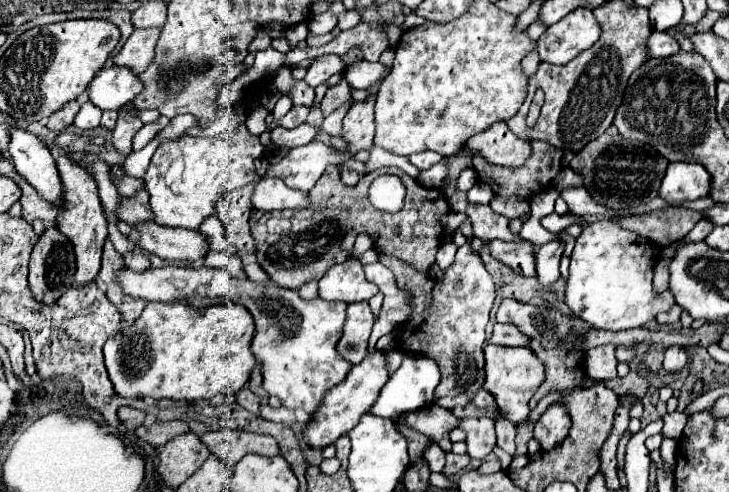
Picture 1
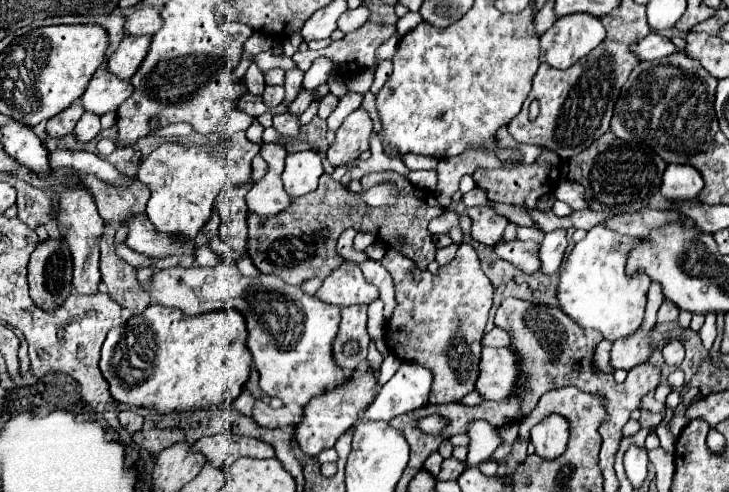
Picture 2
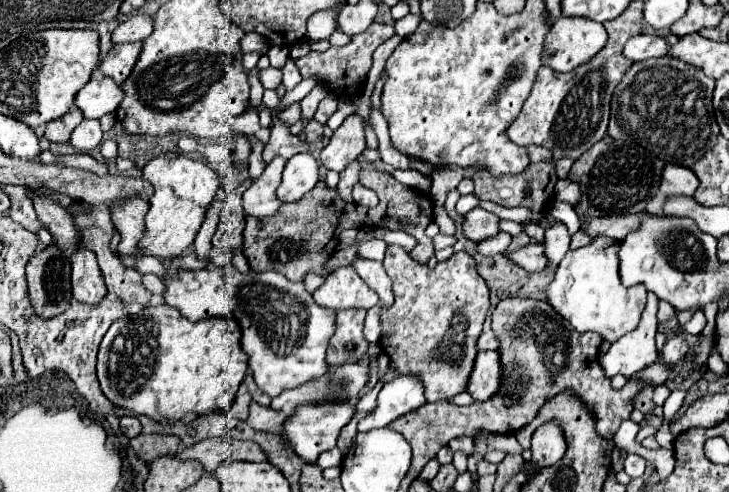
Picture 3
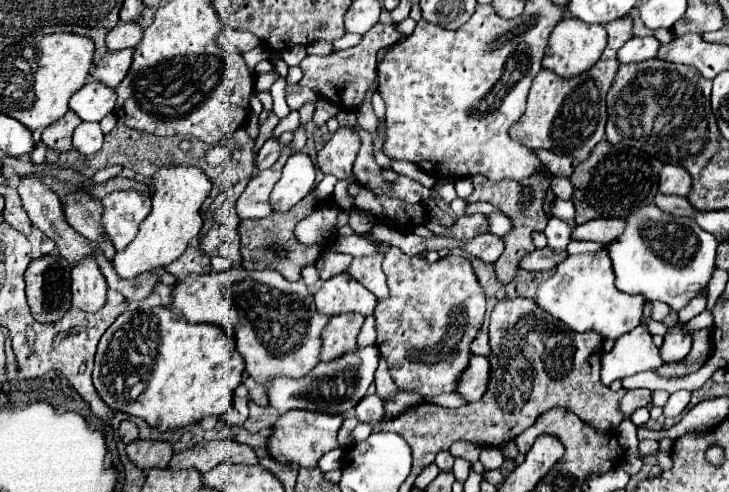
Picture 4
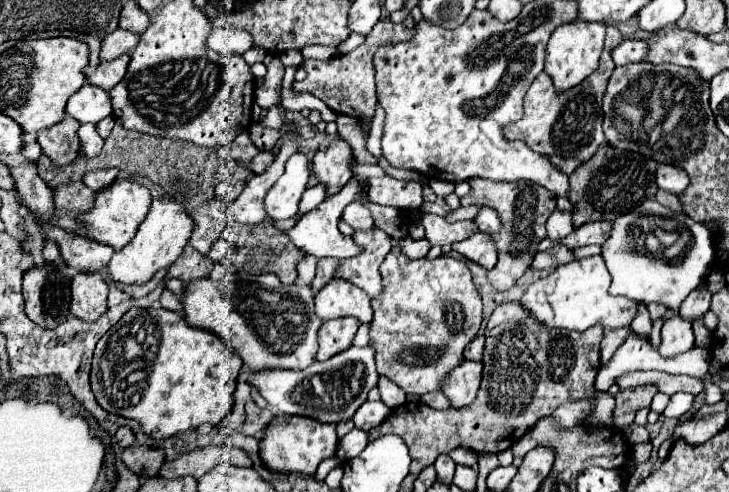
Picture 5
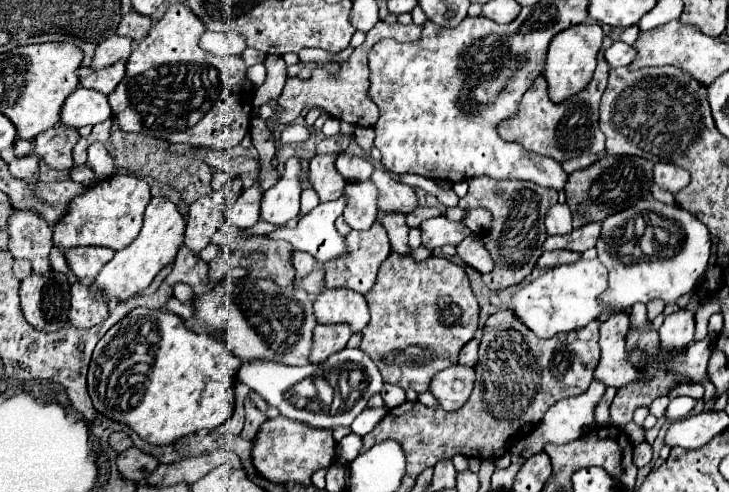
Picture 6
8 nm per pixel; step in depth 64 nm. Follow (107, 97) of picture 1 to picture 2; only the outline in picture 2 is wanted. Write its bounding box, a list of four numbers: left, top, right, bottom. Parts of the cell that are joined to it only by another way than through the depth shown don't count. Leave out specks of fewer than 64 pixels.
[84,70,134,114]

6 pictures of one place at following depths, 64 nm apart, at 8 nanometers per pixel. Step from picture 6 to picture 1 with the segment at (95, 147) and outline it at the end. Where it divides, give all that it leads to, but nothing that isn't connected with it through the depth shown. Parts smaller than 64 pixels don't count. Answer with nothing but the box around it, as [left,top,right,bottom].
[74,100,102,130]

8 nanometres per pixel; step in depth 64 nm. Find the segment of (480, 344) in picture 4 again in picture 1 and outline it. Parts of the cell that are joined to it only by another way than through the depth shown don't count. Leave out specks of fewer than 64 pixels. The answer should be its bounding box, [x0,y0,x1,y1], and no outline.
[490,324,532,346]

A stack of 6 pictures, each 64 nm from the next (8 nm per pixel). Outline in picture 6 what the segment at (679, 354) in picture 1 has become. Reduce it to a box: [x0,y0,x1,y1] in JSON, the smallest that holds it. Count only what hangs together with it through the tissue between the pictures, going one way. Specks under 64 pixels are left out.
[660,310,694,352]

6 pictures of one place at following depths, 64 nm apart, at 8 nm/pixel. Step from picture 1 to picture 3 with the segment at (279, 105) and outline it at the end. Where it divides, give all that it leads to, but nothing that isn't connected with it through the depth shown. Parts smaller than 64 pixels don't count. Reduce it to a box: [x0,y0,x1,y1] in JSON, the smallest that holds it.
[282,57,303,91]

